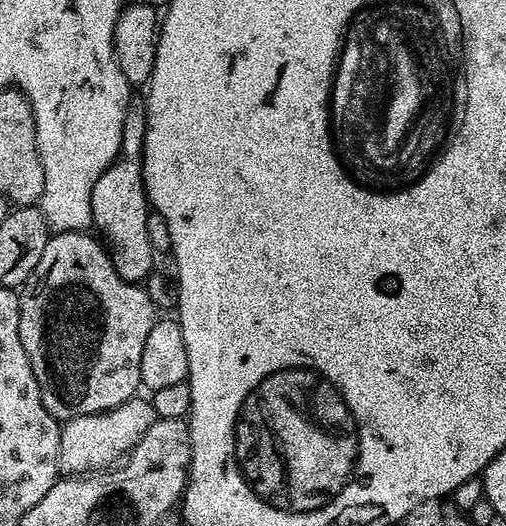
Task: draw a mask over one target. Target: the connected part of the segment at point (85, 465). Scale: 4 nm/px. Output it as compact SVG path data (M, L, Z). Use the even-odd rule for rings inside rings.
M132 398L107 412L94 412L66 421L61 428L59 467L67 474L102 472L118 465L157 418L150 399Z

